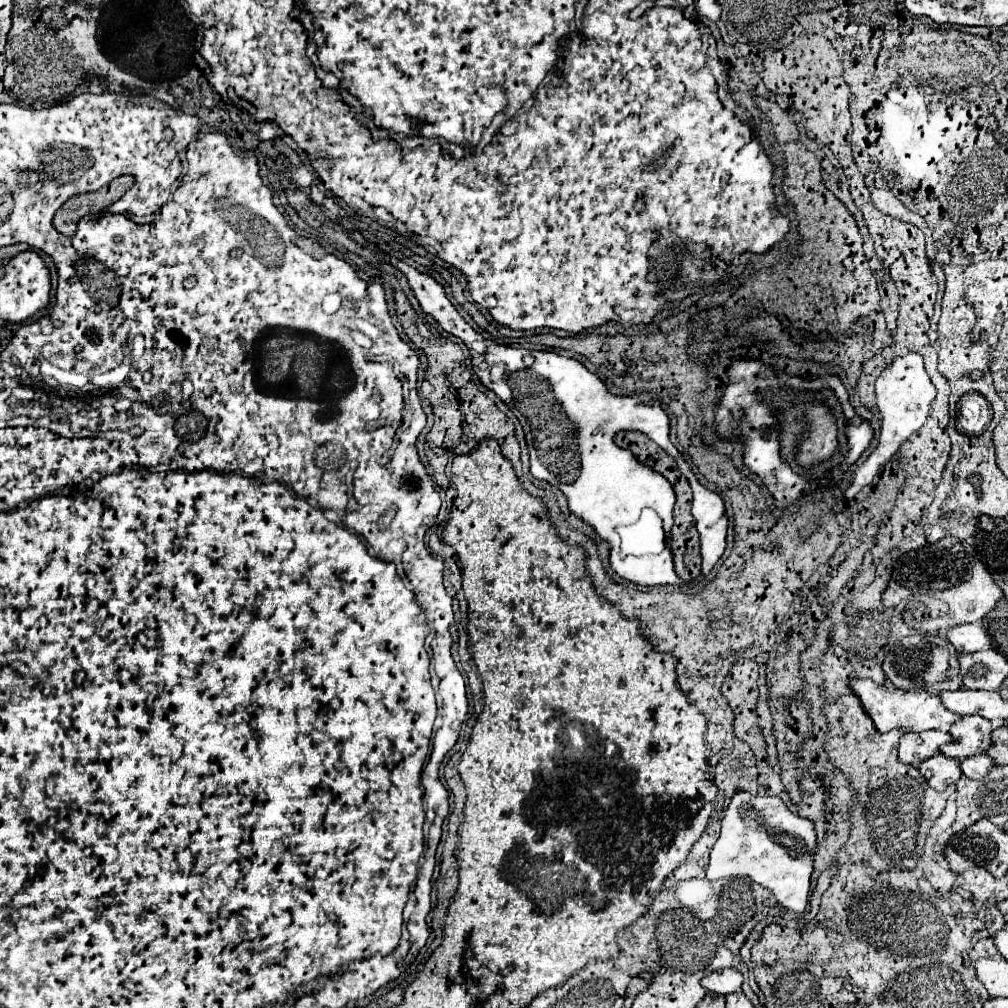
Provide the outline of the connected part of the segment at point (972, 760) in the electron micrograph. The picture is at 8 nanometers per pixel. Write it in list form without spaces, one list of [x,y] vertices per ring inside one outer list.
[[[981,755],[981,757],[967,757],[961,763],[961,771],[965,777],[969,779],[983,779],[991,769],[993,769],[995,761],[989,759],[989,755]]]

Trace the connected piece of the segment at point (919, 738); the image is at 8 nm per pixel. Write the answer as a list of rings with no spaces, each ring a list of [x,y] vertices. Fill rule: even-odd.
[[[931,729],[921,733],[905,733],[899,741],[899,759],[913,767],[919,767],[925,759],[941,753],[941,745],[951,743],[953,737],[949,733]]]

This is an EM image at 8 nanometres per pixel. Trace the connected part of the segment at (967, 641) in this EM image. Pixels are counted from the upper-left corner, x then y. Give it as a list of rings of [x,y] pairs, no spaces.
[[[981,623],[953,627],[949,629],[947,639],[953,643],[953,647],[959,653],[975,653],[975,651],[991,647],[991,637]]]

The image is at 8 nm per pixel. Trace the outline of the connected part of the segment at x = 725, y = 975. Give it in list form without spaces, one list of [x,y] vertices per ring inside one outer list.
[[[721,969],[715,971],[707,977],[703,977],[701,985],[717,995],[729,995],[729,993],[737,993],[741,991],[743,985],[743,975],[737,969]]]

